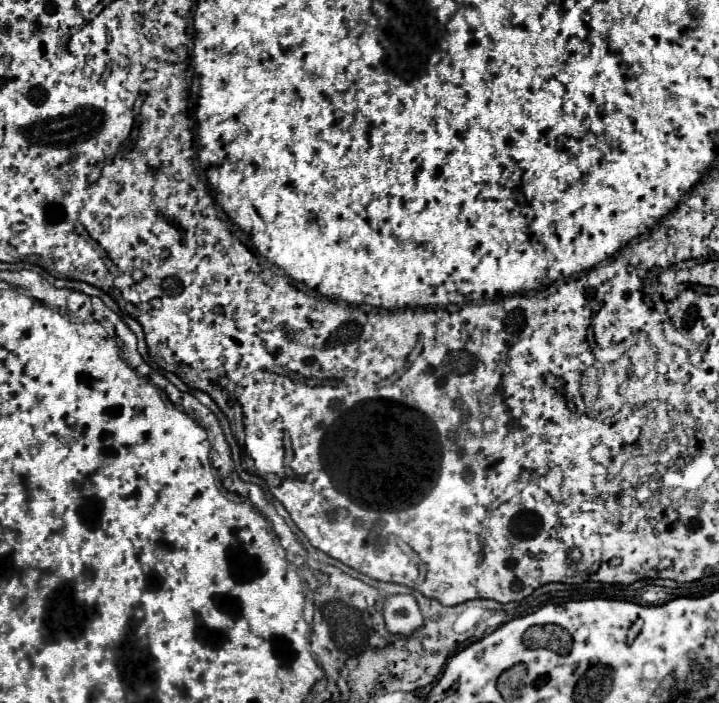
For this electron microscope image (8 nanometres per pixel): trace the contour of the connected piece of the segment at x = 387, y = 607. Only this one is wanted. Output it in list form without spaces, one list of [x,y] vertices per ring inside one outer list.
[[[413,594],[385,596],[383,618],[387,630],[399,636],[411,636],[423,626],[423,616]]]

